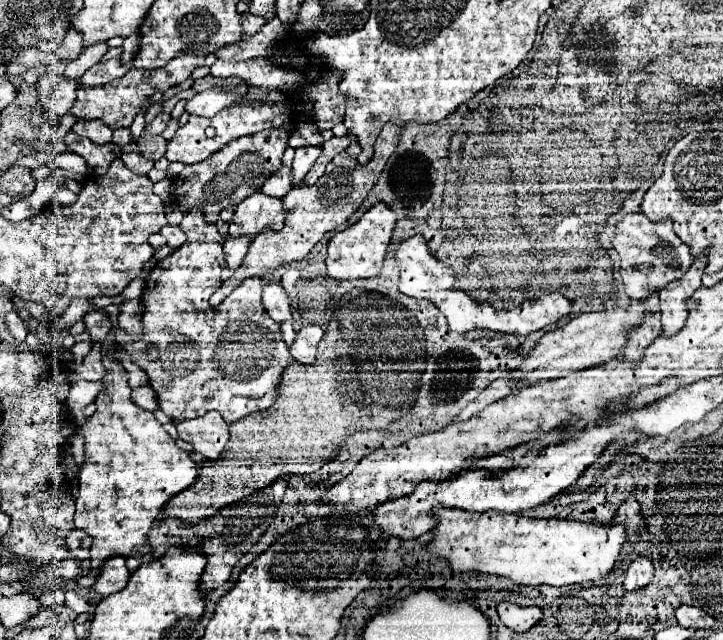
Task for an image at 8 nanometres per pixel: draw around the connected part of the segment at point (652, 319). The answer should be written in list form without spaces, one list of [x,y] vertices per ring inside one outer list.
[[[652,291],[648,297],[640,299],[640,303],[646,307],[646,313],[640,325],[628,329],[626,345],[622,349],[626,359],[640,359],[640,355],[644,355],[644,347],[648,347],[648,343],[652,343],[652,339],[656,339],[662,331],[658,317],[658,291]]]

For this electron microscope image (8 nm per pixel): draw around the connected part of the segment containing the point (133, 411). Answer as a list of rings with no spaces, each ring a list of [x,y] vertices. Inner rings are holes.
[[[114,343],[114,351],[109,355],[103,358],[103,364],[106,369],[106,375],[102,379],[104,382],[104,387],[98,394],[96,400],[96,413],[92,415],[92,417],[88,417],[88,421],[84,423],[84,425],[80,425],[78,427],[78,435],[82,435],[84,437],[84,453],[86,453],[86,459],[84,459],[84,463],[82,463],[82,467],[80,467],[80,473],[78,473],[78,481],[80,481],[80,489],[78,489],[78,499],[76,499],[76,515],[74,515],[74,525],[78,527],[78,529],[84,529],[90,537],[92,537],[92,547],[90,547],[90,555],[92,555],[92,573],[90,575],[86,575],[86,577],[80,577],[78,579],[78,583],[82,585],[82,587],[90,587],[92,585],[92,579],[96,577],[96,571],[98,571],[98,567],[100,567],[100,563],[104,561],[104,559],[108,559],[108,555],[122,555],[122,557],[128,557],[128,555],[134,555],[134,553],[148,553],[150,551],[150,547],[148,547],[148,541],[146,541],[146,535],[148,535],[148,529],[152,527],[152,523],[154,523],[154,519],[158,517],[158,513],[160,513],[160,509],[162,509],[162,505],[164,503],[168,503],[176,493],[180,493],[180,491],[184,491],[186,487],[190,487],[192,483],[194,483],[194,479],[196,479],[196,475],[198,475],[198,463],[184,451],[184,449],[178,449],[176,447],[176,443],[174,443],[174,439],[164,431],[164,427],[156,421],[156,417],[154,417],[154,413],[152,411],[144,411],[144,409],[140,409],[138,405],[134,405],[131,399],[132,389],[128,385],[128,374],[121,365],[119,359],[115,356],[115,346]]]

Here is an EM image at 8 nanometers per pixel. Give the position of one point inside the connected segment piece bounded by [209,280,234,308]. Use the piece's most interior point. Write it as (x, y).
(223, 291)

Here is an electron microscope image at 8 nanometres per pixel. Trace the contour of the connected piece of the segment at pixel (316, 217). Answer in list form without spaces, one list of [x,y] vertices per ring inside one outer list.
[[[386,123],[380,137],[374,143],[374,157],[366,163],[366,165],[358,165],[354,169],[354,175],[348,173],[348,169],[344,167],[334,167],[332,173],[328,173],[324,183],[316,183],[316,185],[300,185],[300,187],[292,187],[292,191],[284,197],[284,209],[286,209],[286,223],[280,231],[272,231],[272,229],[264,229],[262,233],[258,233],[250,247],[246,257],[242,259],[242,265],[234,271],[232,275],[232,285],[238,285],[242,279],[246,277],[264,277],[264,273],[268,269],[274,269],[282,263],[290,263],[290,261],[298,261],[304,259],[310,249],[324,237],[326,231],[332,231],[336,227],[340,227],[342,223],[346,223],[350,219],[350,215],[360,207],[360,203],[366,199],[368,191],[372,189],[372,185],[378,181],[378,175],[384,167],[384,163],[388,161],[388,157],[392,155],[392,151],[398,145],[398,127],[394,123]]]

